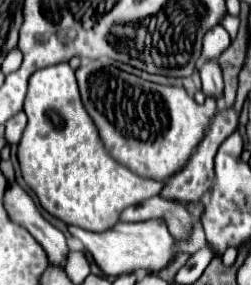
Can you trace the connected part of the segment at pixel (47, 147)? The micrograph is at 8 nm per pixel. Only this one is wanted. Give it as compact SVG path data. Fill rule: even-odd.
M69 63L39 69L29 77L25 113L29 123L17 151L23 179L35 191L41 207L63 223L101 233L119 221L123 209L161 191L163 183L141 179L105 151L81 103Z

